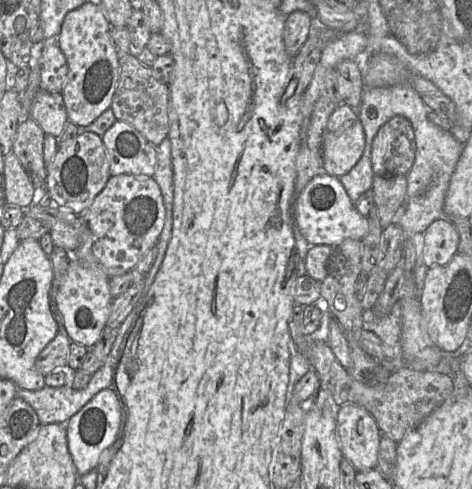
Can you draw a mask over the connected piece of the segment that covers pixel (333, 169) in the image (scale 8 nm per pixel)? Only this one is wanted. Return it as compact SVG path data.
M339 104L329 117L321 146L326 173L340 177L347 174L361 159L365 134L357 110Z

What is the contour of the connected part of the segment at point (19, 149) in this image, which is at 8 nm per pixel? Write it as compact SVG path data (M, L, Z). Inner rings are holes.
M31 117L19 124L13 144L13 153L30 176L36 189L46 189L46 165L44 162L45 132Z

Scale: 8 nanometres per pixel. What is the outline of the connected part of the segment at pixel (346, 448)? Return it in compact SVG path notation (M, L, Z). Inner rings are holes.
M344 404L337 411L336 432L343 458L346 458L357 472L377 468L382 432L374 417L362 406Z

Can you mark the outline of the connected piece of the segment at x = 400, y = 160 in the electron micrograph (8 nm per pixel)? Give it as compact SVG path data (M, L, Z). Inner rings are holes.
M395 116L379 129L373 140L372 170L376 176L407 176L415 151L415 135L410 121Z

